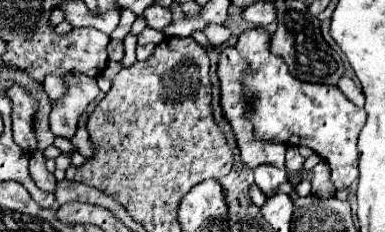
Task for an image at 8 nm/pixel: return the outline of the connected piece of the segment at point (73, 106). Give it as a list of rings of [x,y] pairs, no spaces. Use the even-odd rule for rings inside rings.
[[[66,73],[62,75],[62,81],[66,85],[66,93],[62,99],[54,101],[50,111],[50,129],[54,135],[72,139],[80,115],[88,107],[90,99],[96,99],[100,93],[100,87],[96,83],[96,77],[80,75],[80,73]]]

